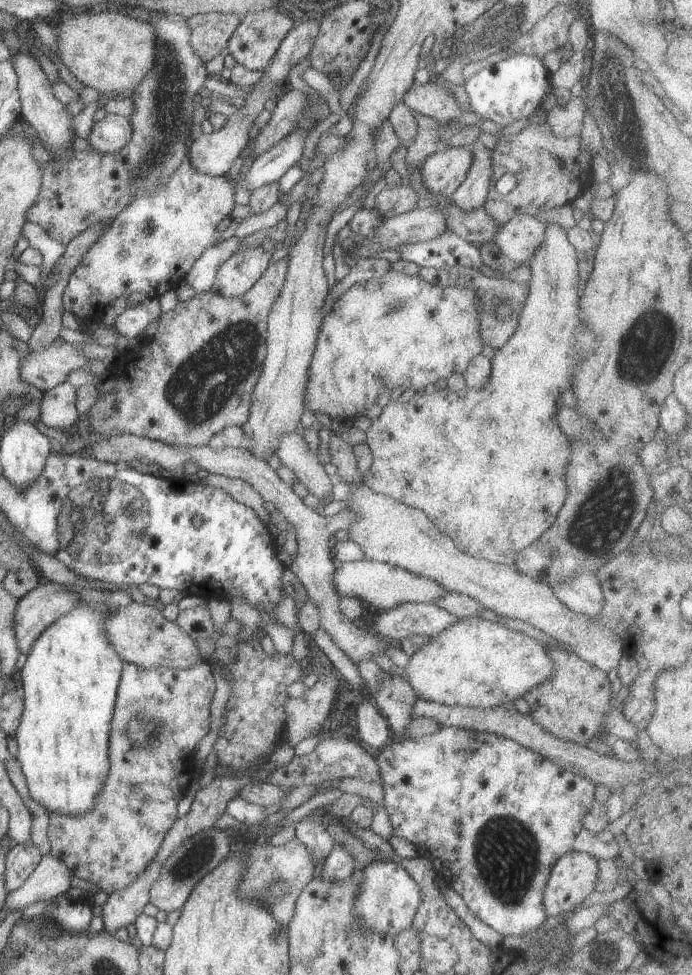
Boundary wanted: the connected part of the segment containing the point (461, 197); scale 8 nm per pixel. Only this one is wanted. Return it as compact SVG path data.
M476 141L471 146L471 154L473 162L468 175L450 198L456 207L466 212L485 207L493 174L490 150Z

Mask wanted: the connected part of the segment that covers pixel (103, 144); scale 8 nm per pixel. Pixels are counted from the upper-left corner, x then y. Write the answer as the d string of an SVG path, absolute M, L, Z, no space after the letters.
M107 114L107 116L96 122L91 129L90 137L87 139L90 143L91 149L94 151L107 154L122 151L122 148L130 142L132 139L133 129L131 126L131 121L128 117Z

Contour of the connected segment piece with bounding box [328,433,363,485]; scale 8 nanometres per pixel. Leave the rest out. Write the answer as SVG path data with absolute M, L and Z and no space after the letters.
M331 434L330 446L330 464L338 469L336 473L337 480L343 480L349 484L362 482L363 474L357 466L357 456L348 442L344 442L342 435Z

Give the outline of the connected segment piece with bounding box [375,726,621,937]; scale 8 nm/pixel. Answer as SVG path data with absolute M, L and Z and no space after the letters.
M453 726L441 727L438 732L424 735L414 740L397 740L388 744L384 749L375 753L380 768L380 783L384 790L384 808L390 814L390 824L394 828L394 837L406 838L408 842L414 842L414 834L424 836L424 842L418 844L418 853L424 858L432 860L433 868L437 876L442 876L462 897L468 910L474 918L479 918L505 936L526 936L534 934L546 920L547 914L544 908L544 890L548 884L548 877L552 872L552 866L566 854L577 850L579 853L588 853L596 859L614 860L620 854L620 846L615 837L615 830L611 829L605 833L593 833L584 828L583 818L592 807L595 786L580 774L574 774L570 770L562 770L558 764L542 758L540 754L526 748L513 740L496 736L492 733L472 732L471 730L456 728Z

